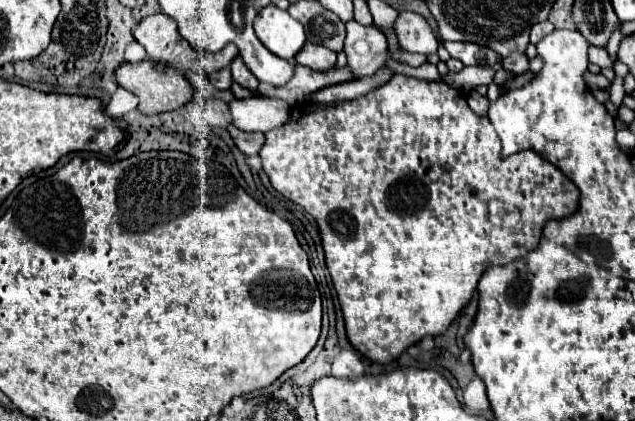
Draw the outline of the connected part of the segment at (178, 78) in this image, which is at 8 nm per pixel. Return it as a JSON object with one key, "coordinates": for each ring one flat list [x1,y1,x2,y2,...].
{"coordinates":[[143,60,143,62,137,62,137,64,127,64,125,62,117,70,117,84,123,86,125,90,133,92,139,98,139,102,141,102,139,112,143,112,143,114,161,114,161,112,177,110,195,96,195,88,185,78,185,74,181,74,173,66,165,66,165,64,155,64,153,62,153,66,151,66,149,60]]}

